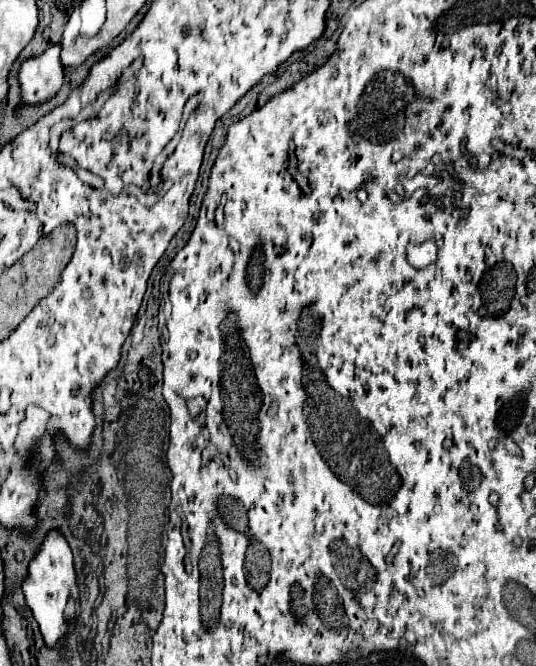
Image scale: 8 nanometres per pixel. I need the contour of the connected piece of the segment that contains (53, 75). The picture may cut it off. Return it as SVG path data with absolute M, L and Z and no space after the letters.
M61 45L49 47L43 55L31 57L21 63L19 83L21 83L21 99L27 105L43 103L57 95L63 85L65 69L59 59Z

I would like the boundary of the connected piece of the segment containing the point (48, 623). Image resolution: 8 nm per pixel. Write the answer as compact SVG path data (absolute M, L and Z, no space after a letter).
M57 529L47 531L43 543L35 551L33 559L29 561L27 577L21 583L21 589L23 589L23 595L25 595L29 609L33 611L33 617L39 623L39 629L43 633L47 647L55 647L61 641L61 637L67 633L65 607L71 599L77 601L77 597L79 597L77 575L75 575L75 569L73 569L73 553L71 553L65 537Z

